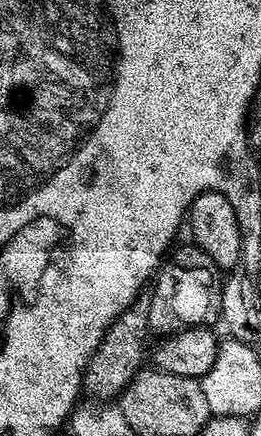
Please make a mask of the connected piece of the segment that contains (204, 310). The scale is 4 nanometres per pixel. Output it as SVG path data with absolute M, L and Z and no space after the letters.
M188 243L182 247L175 246L169 252L167 261L159 266L153 283L152 293L149 292L148 298L148 321L149 330L155 331L155 336L165 337L175 335L177 331L183 331L189 327L201 327L203 325L214 325L219 322L222 313L222 288L224 286L224 275L217 264L211 259L210 255L204 252L195 244Z

